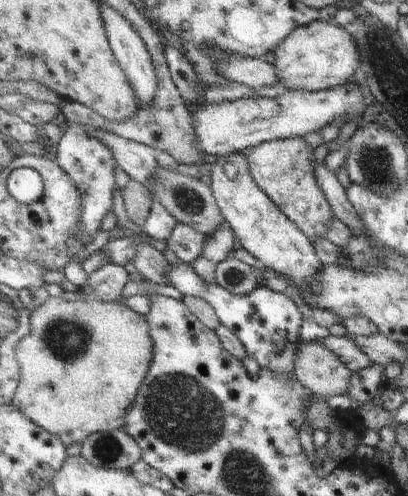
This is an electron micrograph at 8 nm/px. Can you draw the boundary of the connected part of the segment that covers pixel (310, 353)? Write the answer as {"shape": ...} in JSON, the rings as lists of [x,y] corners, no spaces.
{"shape":[[[315,340],[300,346],[294,375],[313,395],[330,399],[348,393],[353,373],[332,349]]]}

